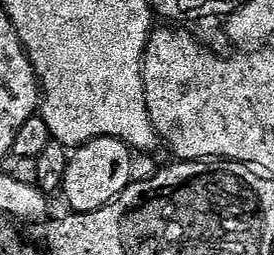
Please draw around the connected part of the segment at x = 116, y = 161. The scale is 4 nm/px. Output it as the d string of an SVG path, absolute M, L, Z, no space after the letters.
M96 138L76 147L67 164L63 187L63 195L69 201L68 209L74 214L86 214L114 202L129 183L134 181L133 158L135 154L129 145L114 138Z

